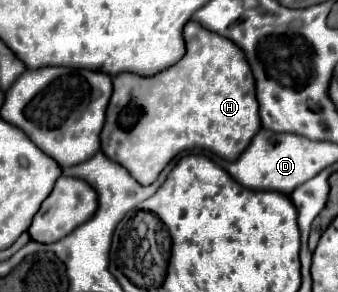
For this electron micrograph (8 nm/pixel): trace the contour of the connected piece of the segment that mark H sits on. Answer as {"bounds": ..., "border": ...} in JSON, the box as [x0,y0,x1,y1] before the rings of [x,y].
{"bounds":[102,22,260,186],"border":[[[188,22],[182,30],[186,54],[170,68],[162,70],[156,76],[144,78],[136,74],[118,74],[114,76],[114,92],[106,108],[106,120],[102,128],[102,152],[112,162],[128,170],[128,174],[142,186],[152,184],[166,164],[180,152],[202,148],[224,160],[236,160],[260,130],[258,100],[254,90],[254,78],[244,52],[234,46],[228,38],[220,38],[214,32],[204,30],[196,22]]]}

